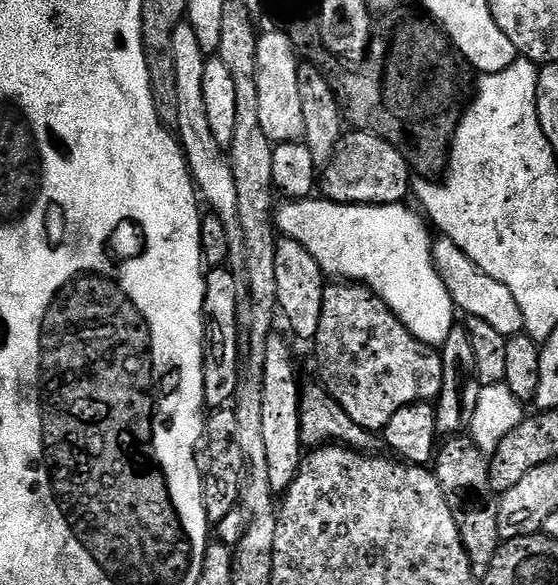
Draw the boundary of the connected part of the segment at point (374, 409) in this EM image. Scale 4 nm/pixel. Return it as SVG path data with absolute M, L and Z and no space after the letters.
M360 283L326 284L325 290L323 291L323 311L319 315L319 331L315 338L315 346L316 345L317 369L321 372L321 377L319 377L320 384L324 386L326 392L339 403L339 406L343 407L347 415L349 415L359 427L372 431L384 430L385 425L391 423L391 415L395 415L395 411L399 411L408 405L413 405L416 401L436 402L437 397L441 394L441 388L443 387L443 363L441 362L440 352L438 352L434 346L425 345L419 339L415 339L415 335L411 335L411 331L407 331L404 323L390 311L387 303L383 303L383 299L379 299L379 295L372 293L366 285Z

